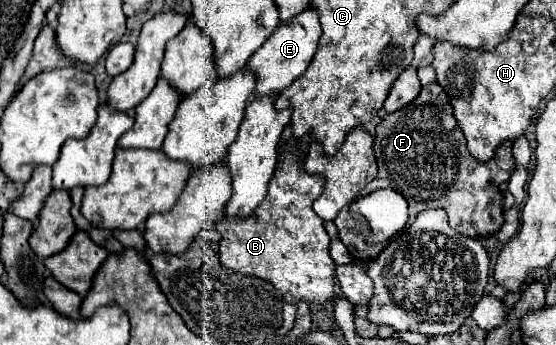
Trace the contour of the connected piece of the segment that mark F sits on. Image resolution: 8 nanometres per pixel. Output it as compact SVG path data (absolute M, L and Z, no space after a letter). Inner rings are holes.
M429 83L427 87L421 89L421 93L407 105L401 107L399 111L387 113L381 123L375 129L375 141L373 141L373 151L377 159L377 177L361 191L361 195L369 195L377 189L393 189L399 191L407 203L409 203L409 219L413 221L419 211L425 209L445 209L449 223L459 223L455 229L461 235L467 237L487 237L495 235L501 225L503 225L503 195L499 191L499 183L507 181L511 177L511 171L515 169L515 159L511 153L511 143L503 141L499 149L495 151L495 157L489 159L487 163L479 163L473 159L467 151L467 141L453 117L453 107L449 103L447 93L439 83Z

